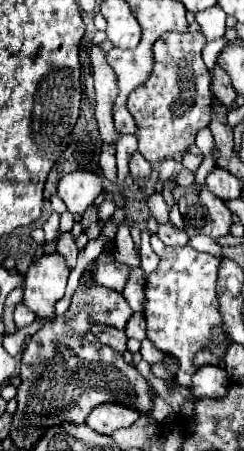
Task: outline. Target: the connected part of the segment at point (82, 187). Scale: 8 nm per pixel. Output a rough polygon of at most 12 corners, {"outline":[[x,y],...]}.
{"outline":[[89,171],[63,175],[57,195],[73,217],[81,217],[103,191]]}

